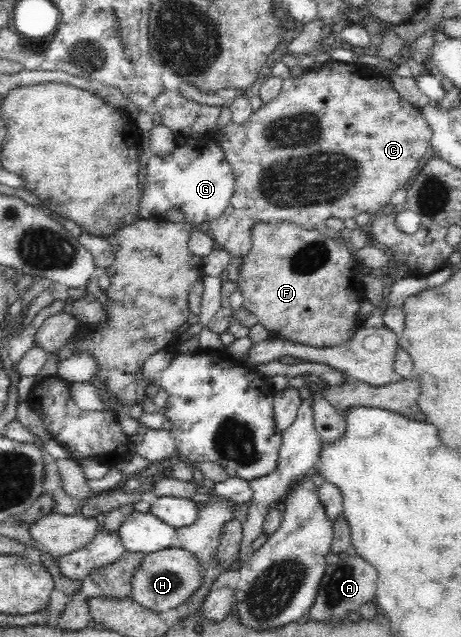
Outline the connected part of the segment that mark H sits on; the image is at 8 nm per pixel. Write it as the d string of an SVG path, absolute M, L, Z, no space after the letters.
M172 545L157 552L150 552L134 572L131 586L131 598L140 605L159 614L168 609L177 608L186 603L197 591L200 591L203 573L209 568L190 551Z

